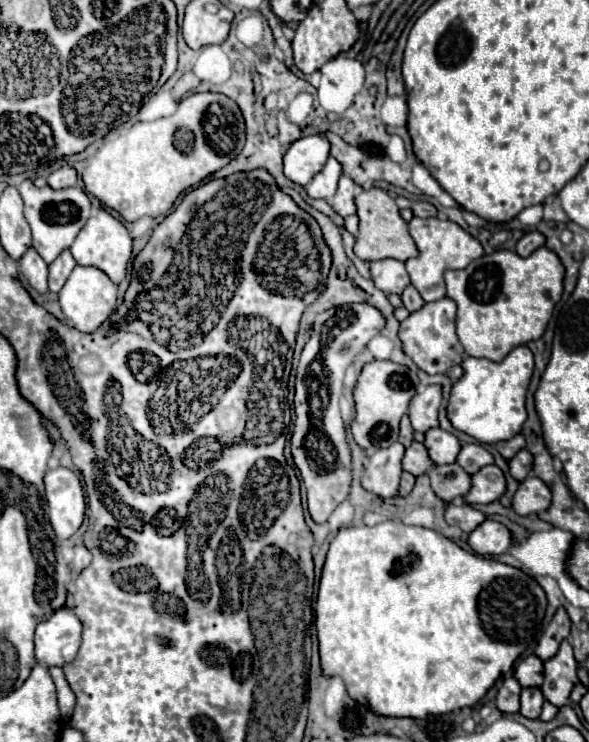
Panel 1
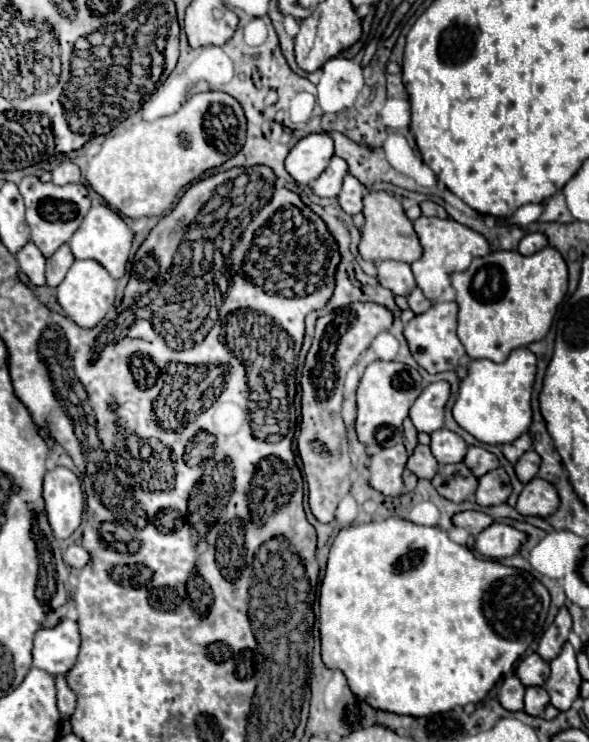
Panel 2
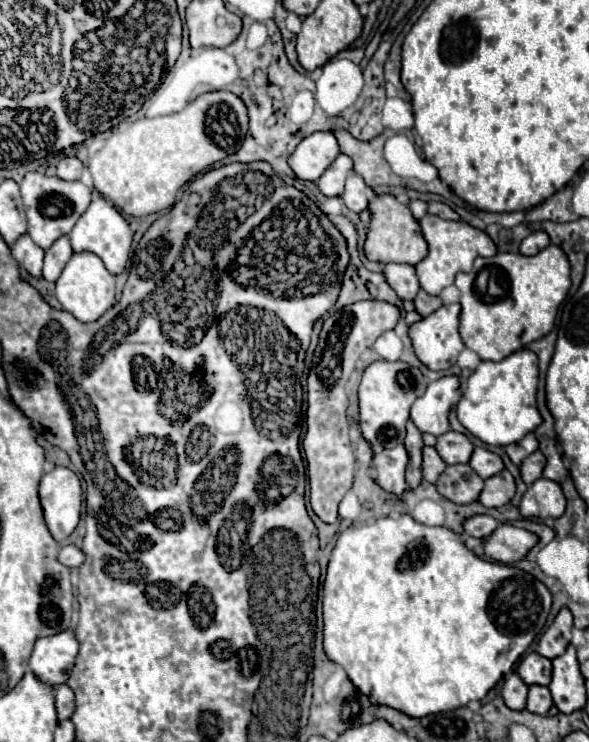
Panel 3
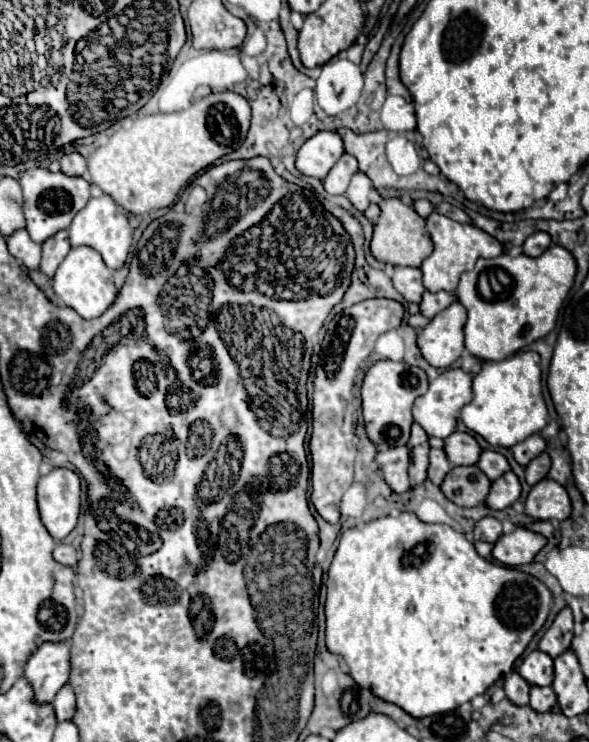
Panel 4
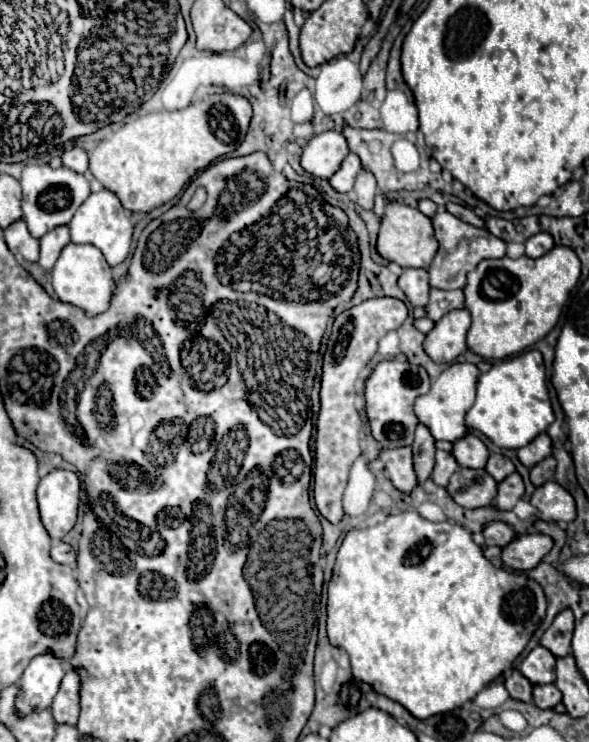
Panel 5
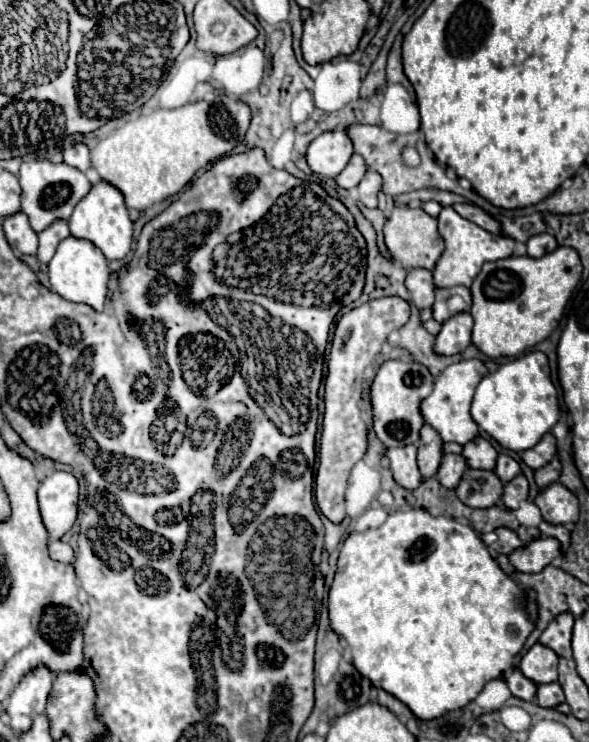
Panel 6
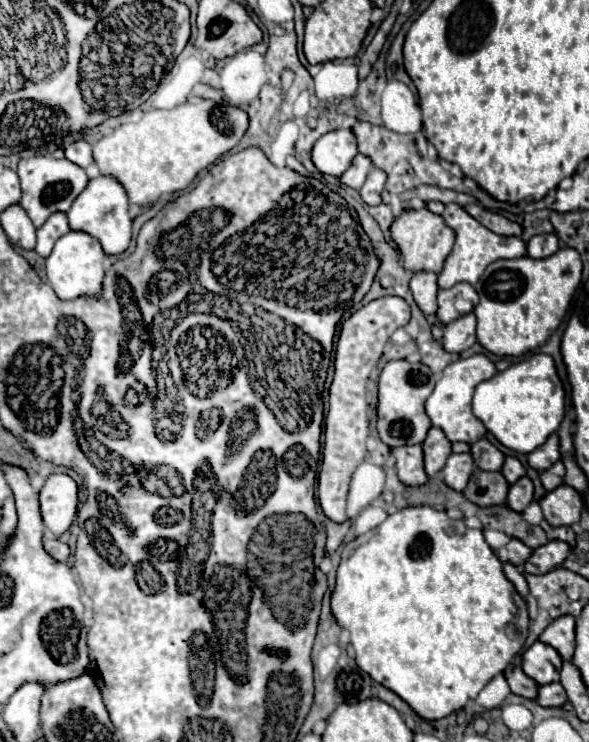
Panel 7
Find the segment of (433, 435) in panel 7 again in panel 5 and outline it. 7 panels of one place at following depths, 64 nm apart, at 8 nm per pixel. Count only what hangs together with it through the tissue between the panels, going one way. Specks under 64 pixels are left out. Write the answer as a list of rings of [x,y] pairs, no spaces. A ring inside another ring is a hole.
[[[418,424],[416,428],[416,438],[414,438],[414,468],[418,474],[418,484],[422,484],[424,480],[430,478],[432,470],[434,470],[434,454],[436,454],[436,446],[434,446],[434,436],[430,434],[430,430],[424,424]]]

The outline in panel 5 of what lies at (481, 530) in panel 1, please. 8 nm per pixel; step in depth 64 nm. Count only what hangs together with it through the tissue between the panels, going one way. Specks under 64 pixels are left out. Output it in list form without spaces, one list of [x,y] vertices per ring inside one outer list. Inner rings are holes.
[[[532,534],[532,536],[516,536],[504,550],[502,560],[514,570],[532,570],[536,568],[542,558],[552,550],[554,540],[544,534]]]

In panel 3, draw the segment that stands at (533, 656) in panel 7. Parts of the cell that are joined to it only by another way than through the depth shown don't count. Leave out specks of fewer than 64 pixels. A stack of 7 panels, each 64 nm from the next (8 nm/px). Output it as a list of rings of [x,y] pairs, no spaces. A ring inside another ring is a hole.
[[[530,652],[528,656],[522,658],[516,672],[520,674],[520,678],[528,686],[532,686],[532,684],[548,686],[550,680],[552,680],[552,662],[544,656],[540,656],[538,652]]]

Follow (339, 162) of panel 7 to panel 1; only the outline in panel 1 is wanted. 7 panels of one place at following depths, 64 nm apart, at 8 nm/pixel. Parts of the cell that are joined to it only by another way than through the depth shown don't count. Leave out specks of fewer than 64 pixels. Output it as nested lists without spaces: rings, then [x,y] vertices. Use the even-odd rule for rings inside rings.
[[[304,136],[296,140],[284,156],[284,174],[294,184],[306,186],[326,164],[330,142],[326,136]]]

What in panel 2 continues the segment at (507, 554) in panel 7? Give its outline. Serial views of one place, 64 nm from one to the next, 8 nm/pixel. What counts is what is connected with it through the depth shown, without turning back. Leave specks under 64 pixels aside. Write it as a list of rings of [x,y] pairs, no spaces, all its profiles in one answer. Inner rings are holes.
[[[460,512],[452,520],[454,520],[456,526],[464,528],[472,536],[478,536],[482,530],[486,530],[488,526],[494,524],[494,520],[488,514],[484,514],[484,512]]]

